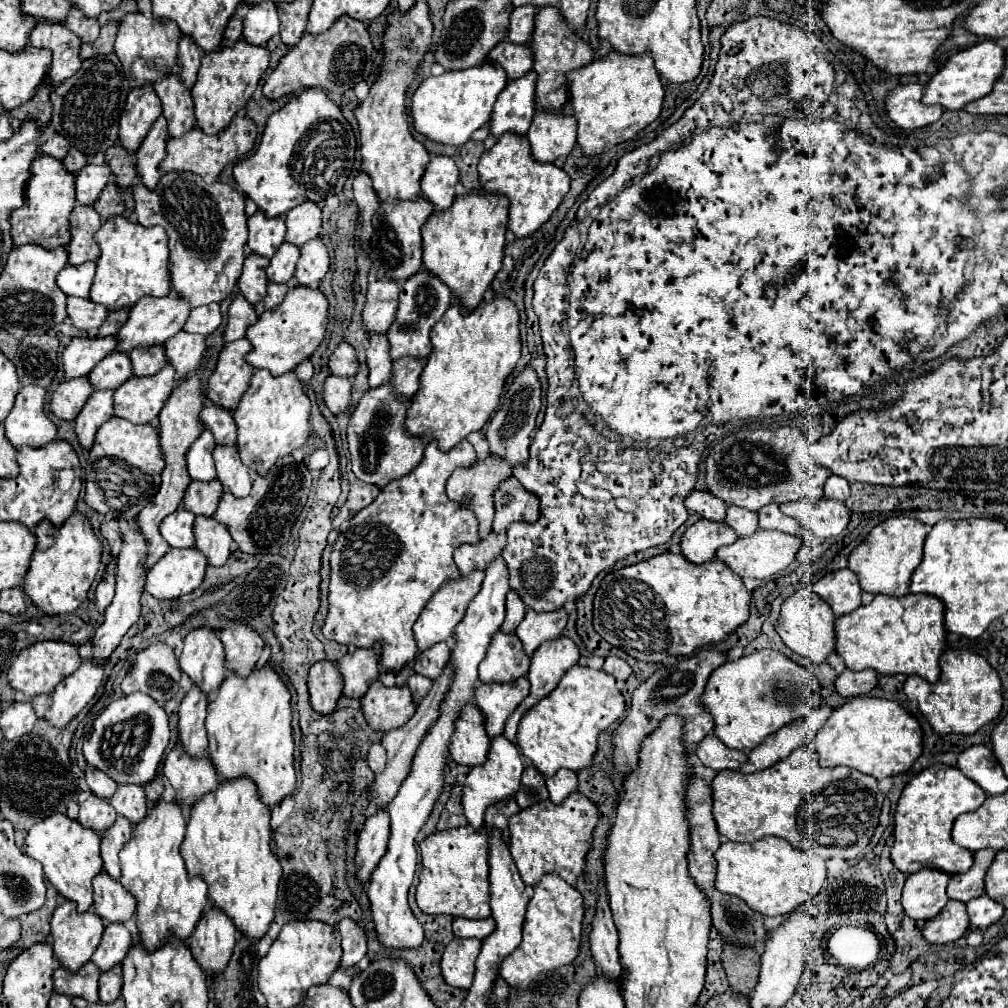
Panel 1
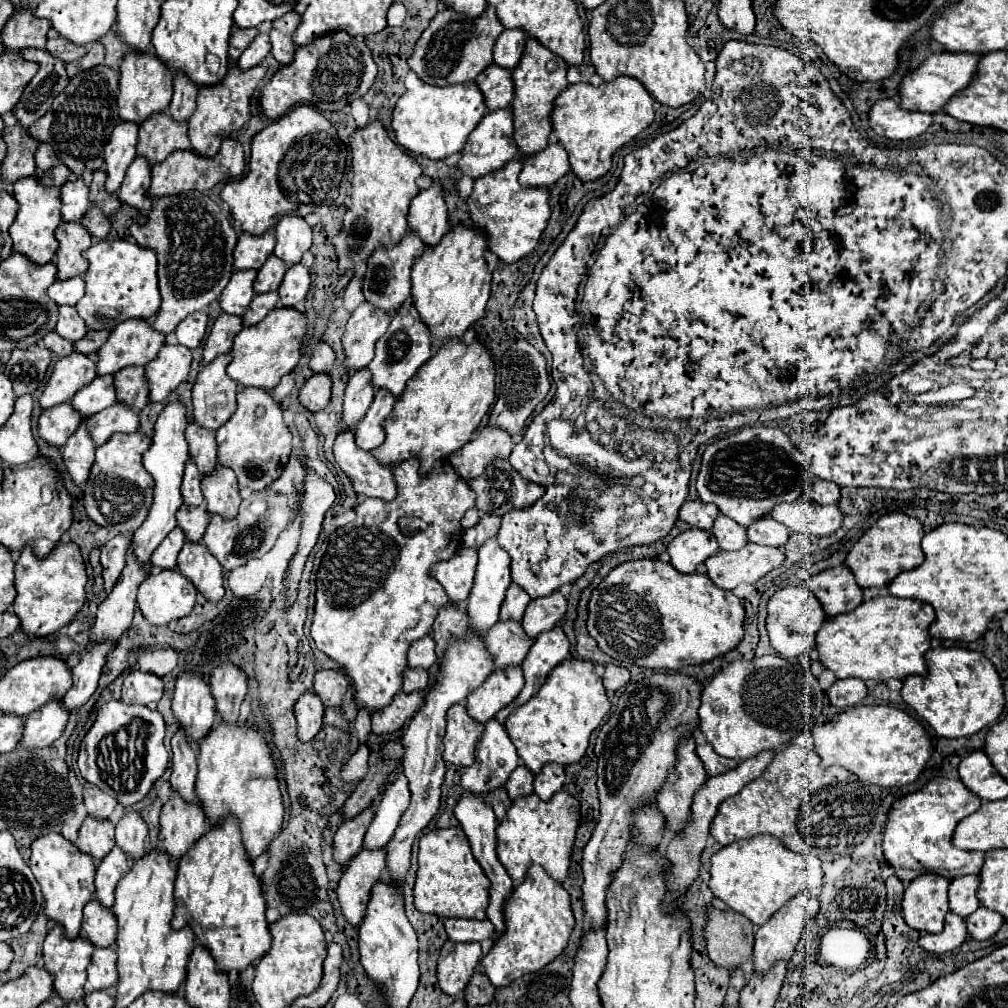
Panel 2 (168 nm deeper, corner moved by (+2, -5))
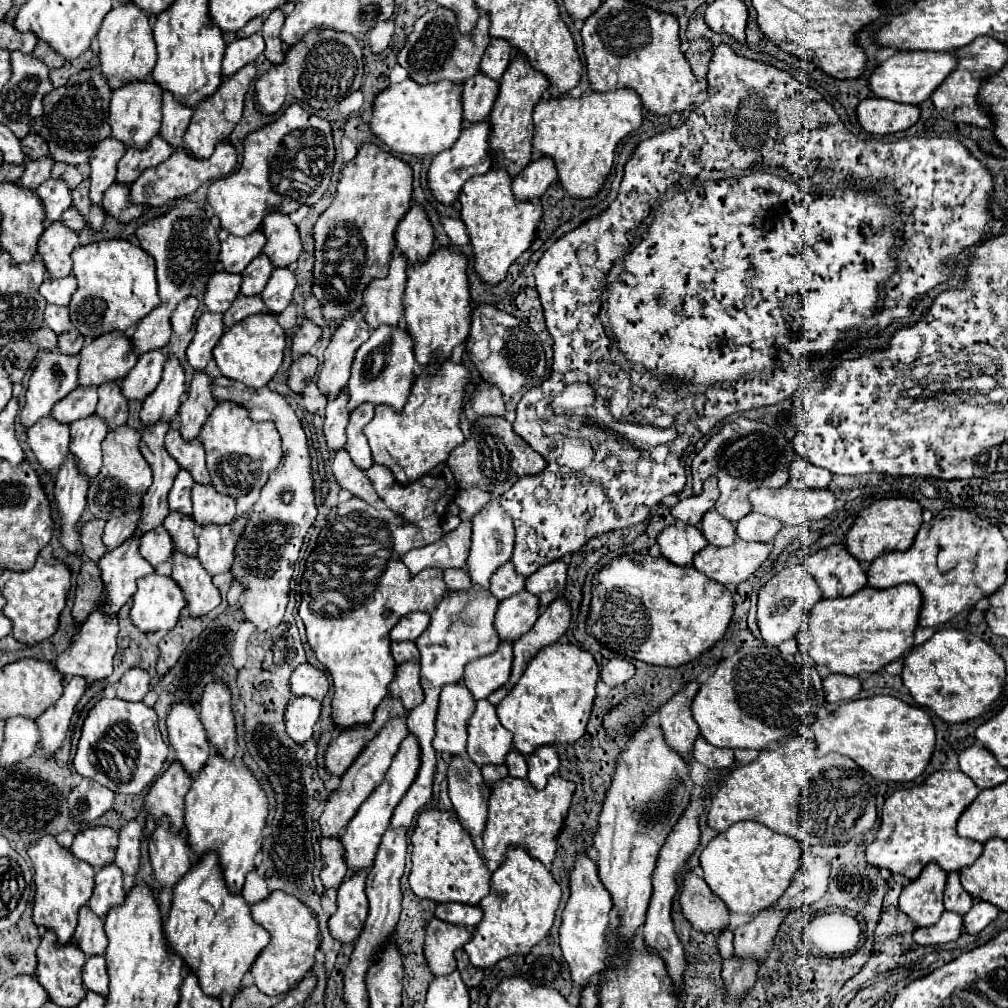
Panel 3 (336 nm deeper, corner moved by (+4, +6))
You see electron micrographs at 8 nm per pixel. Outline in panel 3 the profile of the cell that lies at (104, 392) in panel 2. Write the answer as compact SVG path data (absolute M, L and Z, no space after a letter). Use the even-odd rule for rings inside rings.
M75 388L71 394L67 394L59 404L51 410L51 418L55 418L61 424L71 424L79 418L87 418L95 412L97 402L97 388Z

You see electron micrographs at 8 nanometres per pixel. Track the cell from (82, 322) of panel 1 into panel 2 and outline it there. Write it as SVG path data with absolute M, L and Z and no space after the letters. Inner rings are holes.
M61 305L59 307L59 321L57 321L55 331L61 337L69 339L69 341L79 341L87 333L85 321L81 321L79 313L75 311L75 307L69 307L69 305Z

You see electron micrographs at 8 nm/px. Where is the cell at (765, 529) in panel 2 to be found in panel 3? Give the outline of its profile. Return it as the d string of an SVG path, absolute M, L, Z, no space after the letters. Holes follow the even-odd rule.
M751 512L735 524L735 532L737 532L737 538L745 542L773 542L781 526L783 524L775 518Z

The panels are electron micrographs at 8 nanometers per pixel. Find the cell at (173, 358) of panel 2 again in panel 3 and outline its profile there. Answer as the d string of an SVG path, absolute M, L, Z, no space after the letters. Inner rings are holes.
M161 350L143 354L129 370L129 374L121 380L123 396L127 400L145 400L147 394L151 394L159 384L159 378L163 374L163 362L165 354Z

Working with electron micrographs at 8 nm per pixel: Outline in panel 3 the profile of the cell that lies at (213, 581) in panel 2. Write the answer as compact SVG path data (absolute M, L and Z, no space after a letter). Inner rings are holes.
M173 554L171 578L183 590L189 616L201 618L209 614L215 606L219 606L221 602L219 590L213 586L211 576L205 572L197 558L187 554Z

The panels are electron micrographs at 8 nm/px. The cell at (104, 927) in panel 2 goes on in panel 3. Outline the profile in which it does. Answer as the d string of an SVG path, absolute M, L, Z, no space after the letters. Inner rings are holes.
M89 906L81 908L81 912L79 912L79 924L73 934L73 944L87 956L99 956L107 948L103 920L99 916L95 916Z

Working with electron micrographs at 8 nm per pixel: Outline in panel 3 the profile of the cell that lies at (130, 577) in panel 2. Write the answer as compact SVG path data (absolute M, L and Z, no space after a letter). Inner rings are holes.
M99 610L91 612L87 622L81 624L77 634L73 636L73 644L55 660L57 672L63 678L81 676L87 682L87 686L107 678L113 672L113 656L117 650L117 632L119 632L117 618L107 618L107 616L103 618L103 614Z

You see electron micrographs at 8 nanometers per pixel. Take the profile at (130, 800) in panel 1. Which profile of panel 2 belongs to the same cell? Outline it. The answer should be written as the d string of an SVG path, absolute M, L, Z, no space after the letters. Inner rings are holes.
M127 811L115 827L117 845L127 853L127 857L139 859L145 855L145 839L147 839L147 823L141 819L137 811Z

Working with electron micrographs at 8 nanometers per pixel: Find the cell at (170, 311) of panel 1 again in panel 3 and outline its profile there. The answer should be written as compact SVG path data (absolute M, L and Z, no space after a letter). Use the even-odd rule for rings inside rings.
M121 332L105 334L103 338L91 340L83 350L79 352L81 364L79 364L79 386L101 386L103 382L119 382L125 378L125 374L135 366L137 356L131 352L131 340L125 338Z

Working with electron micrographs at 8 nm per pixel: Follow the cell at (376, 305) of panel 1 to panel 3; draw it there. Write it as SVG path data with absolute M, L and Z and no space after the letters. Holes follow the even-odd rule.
M357 310L351 318L343 320L331 336L331 342L325 348L323 368L317 374L317 388L329 400L337 398L339 392L347 386L355 352L369 338L369 334L371 330L363 320L363 312Z

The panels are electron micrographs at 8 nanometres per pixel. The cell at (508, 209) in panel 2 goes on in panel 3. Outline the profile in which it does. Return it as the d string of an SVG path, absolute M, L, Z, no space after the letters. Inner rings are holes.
M489 170L483 176L465 182L461 196L461 220L467 226L473 246L473 272L487 286L497 286L505 280L509 266L531 246L541 206L535 202L517 202L511 192L511 178L505 170Z

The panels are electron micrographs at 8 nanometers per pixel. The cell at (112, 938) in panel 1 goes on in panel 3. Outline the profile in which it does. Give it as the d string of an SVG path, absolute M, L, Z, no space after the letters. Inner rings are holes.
M89 956L83 966L81 978L85 990L95 992L99 996L107 996L107 970L103 956Z

